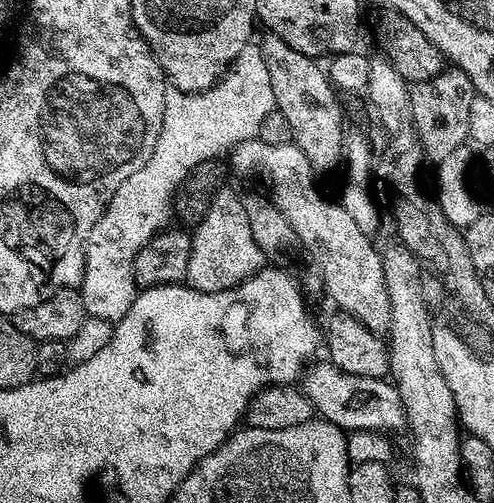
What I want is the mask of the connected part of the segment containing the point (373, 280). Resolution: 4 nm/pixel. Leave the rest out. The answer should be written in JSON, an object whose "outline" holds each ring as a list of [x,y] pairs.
{"outline":[[[255,137],[243,140],[238,146],[232,147],[228,158],[230,162],[228,165],[231,170],[231,165],[233,165],[235,173],[262,174],[265,177],[265,182],[269,185],[267,194],[272,206],[279,208],[279,212],[283,212],[283,216],[287,216],[287,224],[291,224],[291,228],[295,228],[297,242],[305,245],[306,252],[321,265],[321,274],[325,277],[325,290],[329,293],[330,300],[337,305],[336,309],[355,316],[371,331],[388,331],[391,304],[387,296],[387,284],[381,263],[382,251],[373,247],[372,240],[365,235],[368,234],[366,227],[361,226],[349,216],[340,201],[328,202],[317,191],[317,186],[313,183],[315,166],[310,161],[310,157],[301,152],[293,141],[285,144],[265,144],[261,138]]]}

